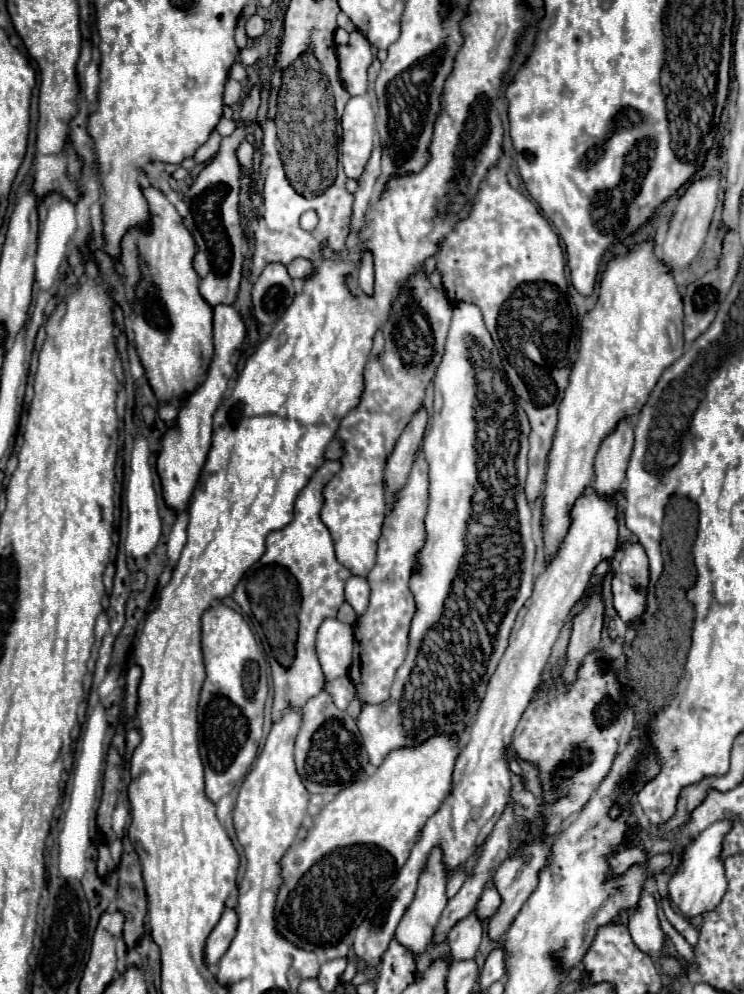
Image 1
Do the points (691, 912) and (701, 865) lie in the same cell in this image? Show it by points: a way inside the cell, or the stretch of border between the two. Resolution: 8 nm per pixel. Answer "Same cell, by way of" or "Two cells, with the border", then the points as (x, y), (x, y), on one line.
Same cell, by way of (702, 895)

